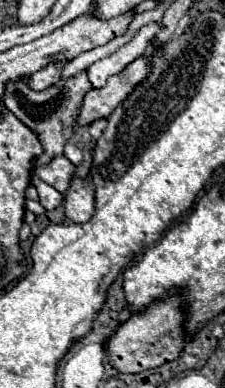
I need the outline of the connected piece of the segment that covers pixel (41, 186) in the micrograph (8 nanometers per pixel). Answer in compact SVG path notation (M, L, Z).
M32 175L32 185L38 189L40 203L42 203L42 207L44 207L46 211L52 211L52 209L56 209L56 207L60 205L62 195L60 195L54 187L50 187L48 183L42 183L42 181L38 179L38 175Z

